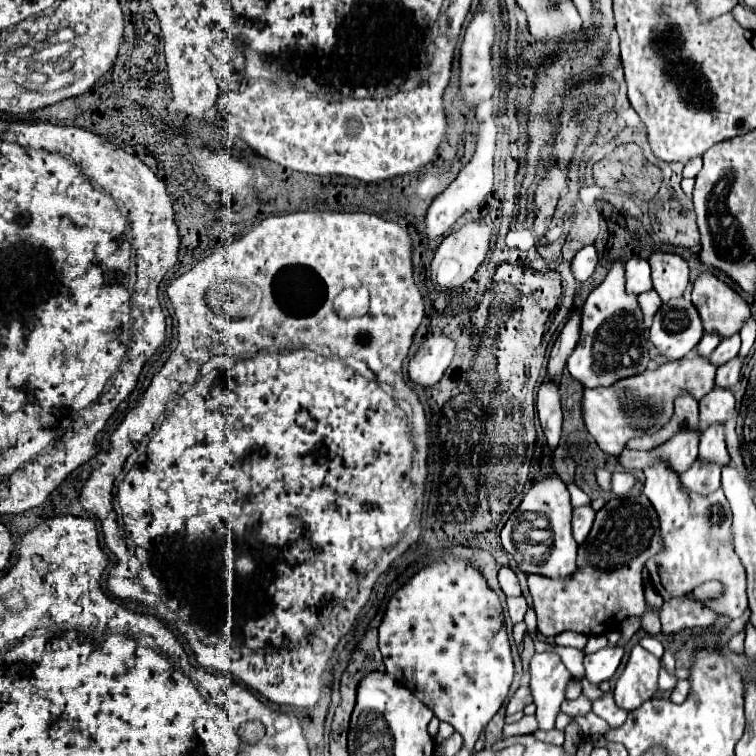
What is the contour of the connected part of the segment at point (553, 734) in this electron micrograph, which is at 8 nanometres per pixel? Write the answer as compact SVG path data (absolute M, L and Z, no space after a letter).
M539 729L539 731L535 731L535 733L533 733L533 737L541 739L542 742L557 746L562 746L565 741L564 731L557 729L553 729L553 731L541 731L541 729Z

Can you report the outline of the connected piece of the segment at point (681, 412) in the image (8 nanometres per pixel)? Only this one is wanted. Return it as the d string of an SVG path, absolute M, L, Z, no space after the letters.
M681 395L677 401L675 401L675 415L673 419L669 421L669 425L665 425L663 431L655 433L649 441L645 441L643 449L653 449L661 443L665 443L667 439L671 439L671 435L675 435L679 429L683 427L689 427L689 429L695 429L699 431L699 419L697 419L697 401L691 397L691 395Z

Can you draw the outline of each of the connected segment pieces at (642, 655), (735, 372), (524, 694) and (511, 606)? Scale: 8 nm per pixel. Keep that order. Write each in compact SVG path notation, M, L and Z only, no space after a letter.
M635 645L621 677L617 679L613 691L615 703L627 711L633 711L647 699L653 699L657 695L659 669L659 659L645 651L641 645Z
M735 357L735 359L731 359L729 363L725 363L723 367L717 369L717 375L715 375L715 387L721 387L721 389L733 389L735 383L739 381L739 371L741 371L741 361Z
M521 685L521 687L515 691L515 695L509 699L509 703L507 703L507 715L513 715L513 713L521 711L521 709L523 709L525 705L529 705L529 703L533 703L531 691L529 691L527 685Z
M521 595L521 597L507 597L507 611L509 611L513 623L523 621L523 615L525 615L525 611L527 611L527 601L525 601L525 597L523 597L523 595Z

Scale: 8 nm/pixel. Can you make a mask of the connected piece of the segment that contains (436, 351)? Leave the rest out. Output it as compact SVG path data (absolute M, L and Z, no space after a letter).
M445 335L427 337L421 343L415 357L409 361L409 367L407 367L409 379L413 383L421 385L423 389L433 387L443 377L453 355L455 355L453 339L449 339Z

